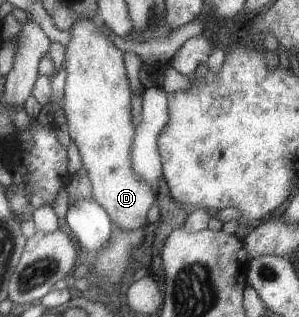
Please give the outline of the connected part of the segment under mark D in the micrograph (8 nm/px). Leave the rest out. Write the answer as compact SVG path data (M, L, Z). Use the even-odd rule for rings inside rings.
M82 18L78 20L69 30L71 33L71 40L68 42L65 50L65 57L63 62L63 69L67 66L67 79L65 82L65 94L63 98L63 108L68 120L68 131L73 143L79 149L82 161L87 171L88 179L91 181L92 197L104 208L105 212L112 218L112 222L117 227L122 229L136 229L146 224L148 212L153 203L157 202L156 188L149 186L139 175L132 169L131 151L132 142L135 136L136 126L131 123L131 90L129 89L129 79L127 79L127 72L125 71L125 64L123 63L122 50L115 46L115 43L106 32L107 28L103 28L102 23L98 19Z

